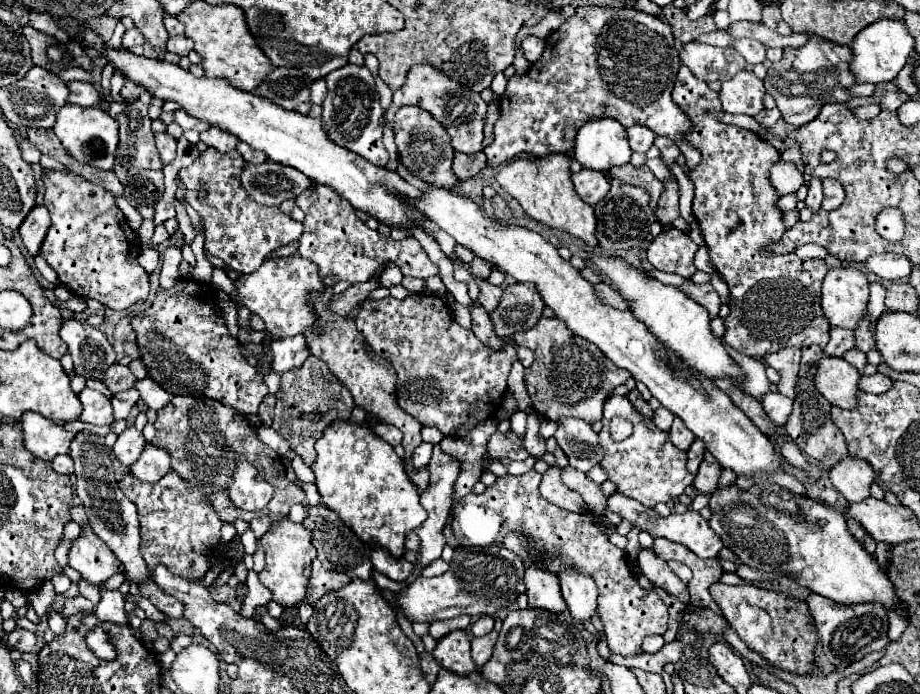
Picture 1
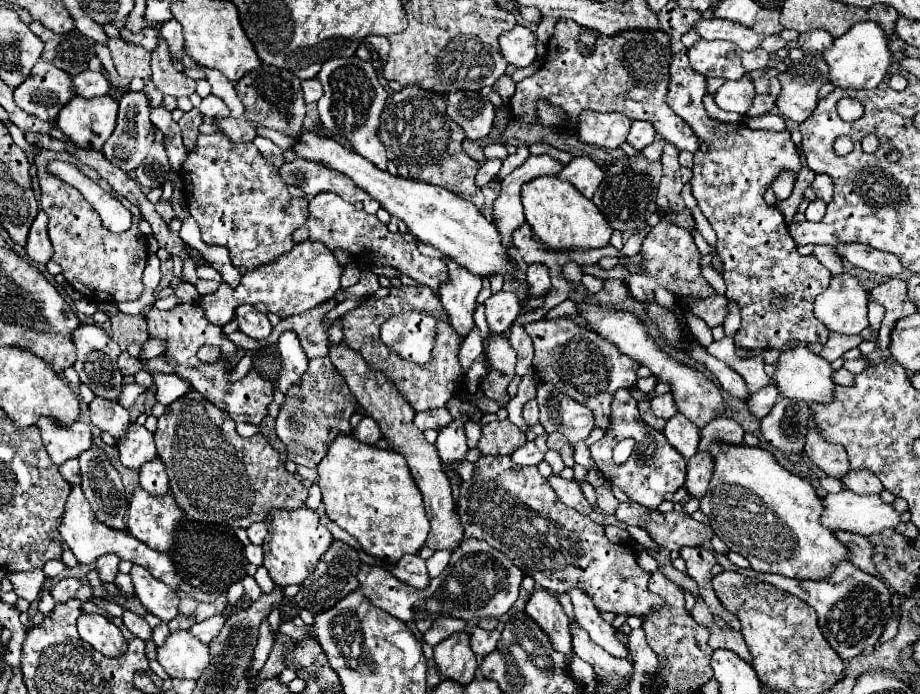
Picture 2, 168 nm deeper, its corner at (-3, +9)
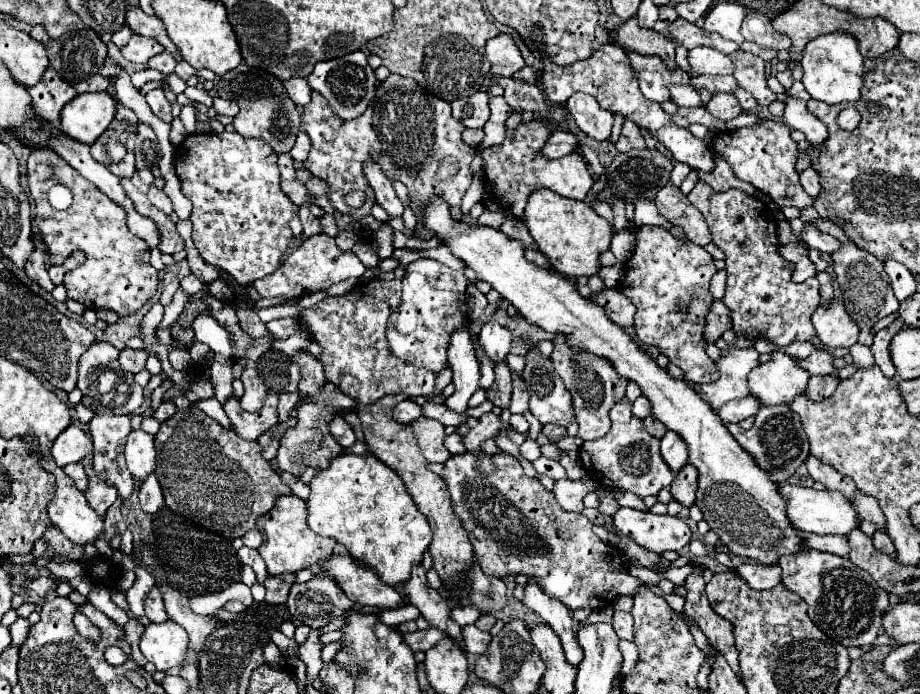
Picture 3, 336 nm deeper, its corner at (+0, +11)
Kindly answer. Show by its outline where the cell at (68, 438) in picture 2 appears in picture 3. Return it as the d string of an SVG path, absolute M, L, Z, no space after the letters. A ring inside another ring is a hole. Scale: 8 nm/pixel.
M70 425L68 429L64 429L62 435L56 437L50 453L56 461L56 465L64 467L68 463L78 463L86 455L90 455L92 453L92 441L84 433L84 429L80 429L78 425Z

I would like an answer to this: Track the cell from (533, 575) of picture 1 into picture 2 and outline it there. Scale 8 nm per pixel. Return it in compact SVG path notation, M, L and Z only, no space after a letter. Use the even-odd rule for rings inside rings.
M535 591L525 607L525 613L531 619L537 619L537 625L549 635L549 641L557 651L567 655L569 663L573 661L571 651L571 633L569 633L569 619L563 613L563 607L549 591Z

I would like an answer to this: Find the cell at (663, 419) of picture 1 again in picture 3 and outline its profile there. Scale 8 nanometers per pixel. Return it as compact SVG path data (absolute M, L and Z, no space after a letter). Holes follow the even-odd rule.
M640 395L640 397L634 401L632 413L634 413L636 417L644 419L644 417L648 417L648 415L652 413L652 403L650 403L650 401L646 401L646 397L644 397L644 395Z

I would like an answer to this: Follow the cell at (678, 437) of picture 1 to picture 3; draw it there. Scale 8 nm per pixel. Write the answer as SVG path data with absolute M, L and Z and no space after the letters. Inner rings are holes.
M666 431L666 435L660 439L660 453L672 471L678 471L688 461L688 445L674 431Z

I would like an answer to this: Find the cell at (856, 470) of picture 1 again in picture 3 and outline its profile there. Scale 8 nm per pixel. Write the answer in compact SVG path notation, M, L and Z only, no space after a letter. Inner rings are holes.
M856 491L854 495L854 505L860 513L862 519L866 521L872 521L876 527L886 527L886 519L884 519L884 513L876 501L876 497L870 497L870 495L864 495L862 491Z

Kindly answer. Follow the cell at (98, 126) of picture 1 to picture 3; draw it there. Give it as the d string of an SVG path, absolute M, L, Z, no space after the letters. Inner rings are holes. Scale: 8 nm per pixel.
M110 93L76 95L60 113L60 131L80 143L92 145L112 123L116 103Z

